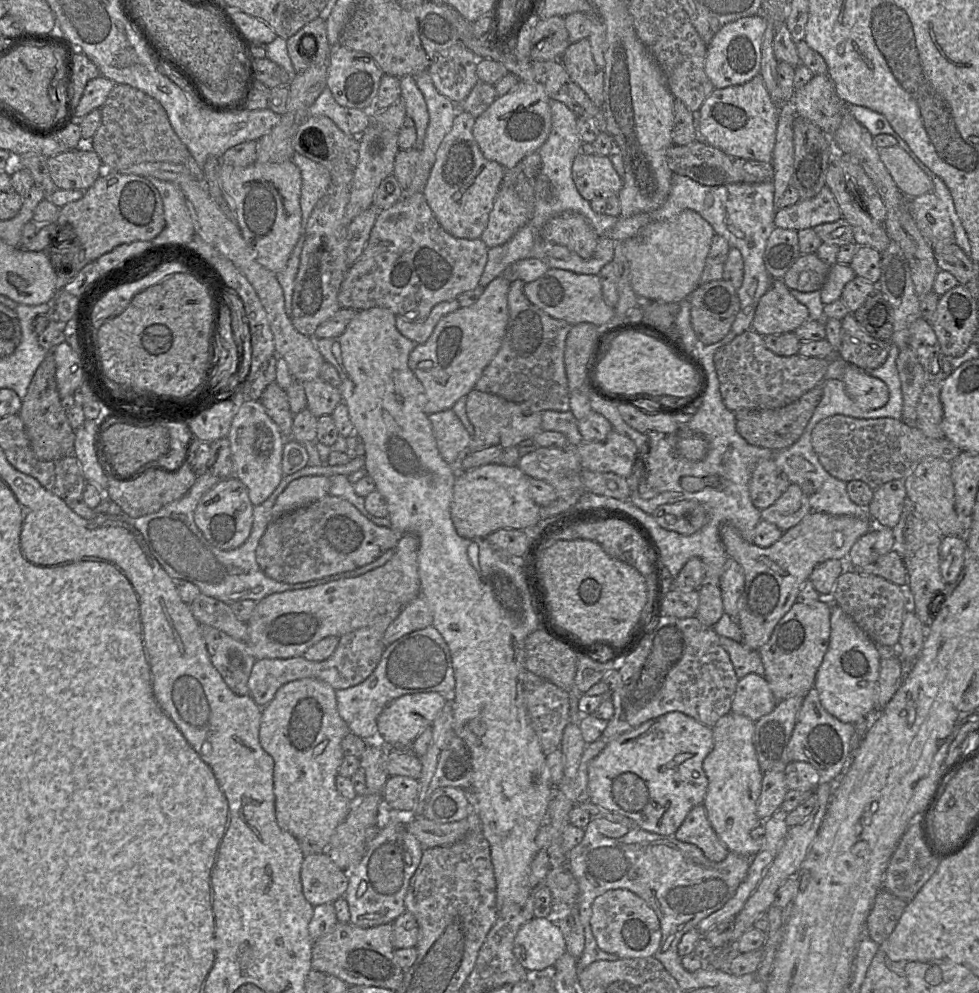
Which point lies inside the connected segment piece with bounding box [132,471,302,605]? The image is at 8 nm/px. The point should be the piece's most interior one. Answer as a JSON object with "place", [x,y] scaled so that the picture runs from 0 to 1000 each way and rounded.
{"place":[175,537]}

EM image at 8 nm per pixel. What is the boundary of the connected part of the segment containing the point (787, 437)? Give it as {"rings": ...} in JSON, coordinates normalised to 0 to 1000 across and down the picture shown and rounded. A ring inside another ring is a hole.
{"rings":[[[841,385],[811,405],[792,412],[758,412],[751,415],[752,432],[767,448],[798,453],[810,448],[819,438],[841,397]]]}

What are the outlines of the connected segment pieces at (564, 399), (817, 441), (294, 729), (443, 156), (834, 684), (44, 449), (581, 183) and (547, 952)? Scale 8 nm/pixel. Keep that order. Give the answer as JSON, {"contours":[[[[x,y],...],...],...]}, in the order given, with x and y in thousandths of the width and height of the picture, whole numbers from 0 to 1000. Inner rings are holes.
{"contours":[[[[523,282],[519,293],[519,325],[511,351],[492,375],[484,392],[503,396],[516,403],[536,408],[541,414],[582,413],[582,394],[576,367],[578,339],[584,329],[576,322],[564,320],[543,306],[535,296],[536,285]]],[[[852,418],[839,423],[831,430],[828,445],[838,466],[849,479],[864,486],[870,483],[882,484],[891,493],[910,483],[923,483],[944,461],[956,460],[971,465],[983,455],[966,441],[949,441],[936,429],[928,429],[919,422],[911,421],[874,422]]],[[[320,683],[297,686],[287,691],[280,703],[268,713],[265,746],[280,765],[279,790],[281,820],[285,833],[300,842],[313,860],[334,858],[338,843],[350,828],[361,810],[344,797],[342,785],[351,764],[349,744],[358,738],[344,715],[341,695],[336,689]]],[[[468,112],[461,132],[445,153],[445,161],[432,192],[451,230],[465,240],[478,242],[490,240],[495,232],[517,171],[509,163],[493,157],[482,134],[485,120],[478,113]]],[[[854,607],[849,608],[848,631],[849,631],[849,637],[848,637],[847,651],[841,662],[840,668],[835,675],[832,686],[831,686],[831,693],[836,697],[839,710],[847,719],[849,719],[850,721],[852,721],[853,723],[855,723],[861,728],[873,729],[875,727],[885,725],[887,723],[891,723],[892,719],[898,719],[898,718],[894,718],[894,709],[897,703],[897,683],[898,683],[899,668],[900,668],[900,662],[898,660],[897,650],[891,644],[889,644],[884,638],[884,636],[880,635],[880,633],[876,631],[876,629],[869,623],[869,621],[867,621],[861,615],[861,613],[857,611]]],[[[49,354],[47,361],[38,371],[22,403],[18,418],[20,419],[32,451],[37,460],[43,464],[59,463],[76,458],[77,433],[73,430],[67,413],[62,408],[62,400],[56,381],[56,361]]],[[[592,153],[584,166],[584,179],[593,197],[602,203],[608,198],[631,195],[636,181],[622,157]]],[[[544,923],[529,937],[524,959],[538,979],[563,978],[578,959],[578,951],[563,925]]]]}

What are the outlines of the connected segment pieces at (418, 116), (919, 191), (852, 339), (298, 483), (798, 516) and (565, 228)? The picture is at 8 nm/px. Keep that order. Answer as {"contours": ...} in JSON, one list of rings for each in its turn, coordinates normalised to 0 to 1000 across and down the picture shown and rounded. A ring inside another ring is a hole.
{"contours":[[[[422,77],[410,78],[409,87],[410,99],[415,108],[415,114],[423,121],[425,127],[426,143],[423,149],[429,151],[438,125],[435,102]]],[[[917,146],[899,148],[898,157],[915,187],[927,200],[953,193],[951,179]]],[[[866,315],[859,322],[859,348],[856,360],[882,374],[890,374],[903,367],[907,361],[909,343],[892,340]]],[[[311,479],[298,484],[281,505],[279,524],[328,503],[336,493],[337,480],[334,479]]],[[[807,486],[788,510],[777,514],[777,524],[792,528],[802,536],[827,516],[828,511],[823,498],[814,487]]],[[[586,213],[563,220],[555,230],[555,241],[577,248],[596,261],[606,258],[612,240],[600,221]]]]}

